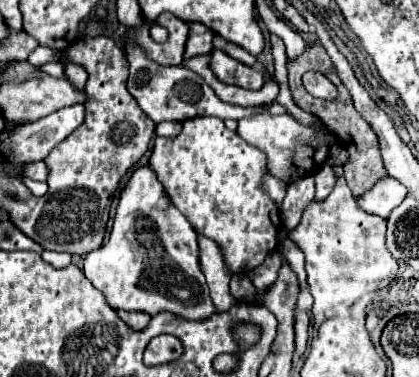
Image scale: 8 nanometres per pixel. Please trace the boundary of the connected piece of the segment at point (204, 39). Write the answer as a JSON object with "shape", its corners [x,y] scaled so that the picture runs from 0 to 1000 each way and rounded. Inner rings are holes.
{"shape":[[[453,61],[453,98],[449,98],[449,114],[444,114],[439,151],[501,146],[501,135],[506,135],[501,77],[487,72],[482,61]]]}

